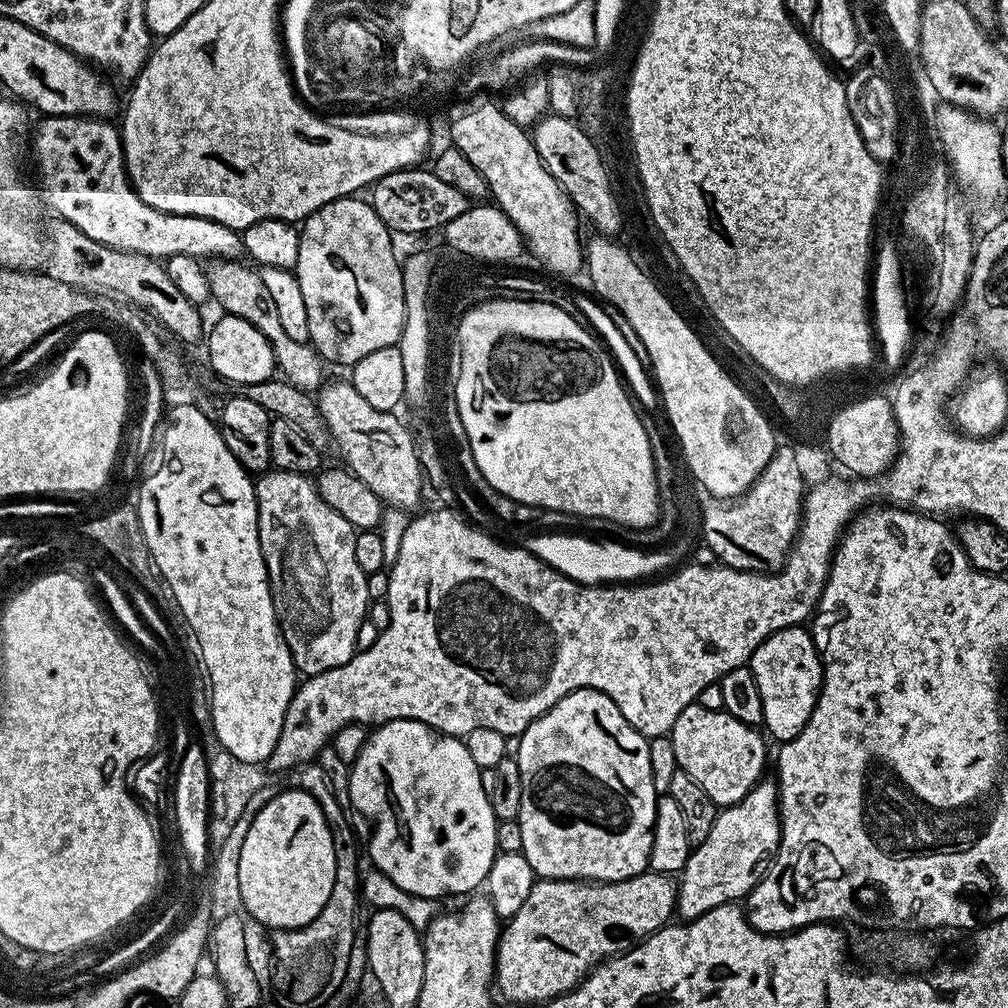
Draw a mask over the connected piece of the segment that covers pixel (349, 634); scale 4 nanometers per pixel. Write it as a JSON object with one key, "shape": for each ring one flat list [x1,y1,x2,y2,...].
{"shape":[[269,470,255,481,258,506,258,538,272,587,276,620,286,646,296,664,297,673,317,676,326,670,341,668,350,662,358,649,358,626,369,615,368,577,358,566,354,554,357,529,353,528,334,506,322,498,319,487,307,475,298,472]]}

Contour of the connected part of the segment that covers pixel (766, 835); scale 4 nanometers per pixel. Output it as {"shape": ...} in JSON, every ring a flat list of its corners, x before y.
{"shape":[[764,778,737,804,721,807,706,842,689,851,684,871,678,876,676,912,679,919,684,922,697,920,718,906,743,901,754,886,758,886,779,848,778,788,771,779]]}

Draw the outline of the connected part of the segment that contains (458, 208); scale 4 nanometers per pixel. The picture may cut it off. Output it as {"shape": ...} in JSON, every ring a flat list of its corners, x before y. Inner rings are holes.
{"shape":[[400,169,386,175,371,189,370,203,383,224,394,234,420,234,443,229,470,206,469,197,442,182,435,171]]}

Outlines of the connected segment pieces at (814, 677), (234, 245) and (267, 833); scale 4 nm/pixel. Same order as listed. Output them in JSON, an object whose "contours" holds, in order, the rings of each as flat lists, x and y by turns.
{"contours":[[[807,627,783,628,766,637,756,647,750,667,762,694,763,727,776,742,795,738,806,726,820,694,822,683,821,654,817,652,811,631]],[[44,116,41,124,34,128,34,139,31,141,30,148,36,152,36,176,40,179,38,183,38,191,40,199,45,205,48,204,57,213,59,219,70,222,78,230,82,230,82,234,86,234,86,238,94,238,94,242,110,246,119,252,133,252,139,256,149,256,153,260,163,261,169,256,194,256,197,258,236,258,242,252,242,236,235,228,227,228,213,220,203,220,197,216,175,216,169,212,159,212,150,206,146,206,146,202,142,202,142,198,138,198,138,194,133,190,132,183,128,181,128,172,124,168,124,141,120,139,120,128,117,125,108,123,104,118,93,118,91,116]],[[300,787,277,791,258,811,239,855,239,889,248,915,268,930,306,926,322,914,335,874,336,838,322,806]]]}

